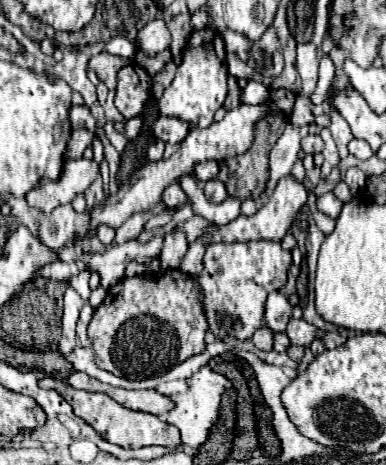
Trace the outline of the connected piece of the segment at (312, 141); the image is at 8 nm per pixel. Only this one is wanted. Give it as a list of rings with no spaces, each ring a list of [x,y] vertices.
[[[306,135],[302,139],[302,151],[304,153],[310,153],[310,155],[320,153],[322,147],[324,147],[324,143],[322,143],[322,137],[320,135]]]

